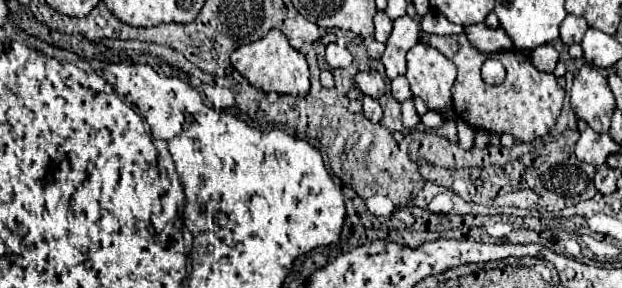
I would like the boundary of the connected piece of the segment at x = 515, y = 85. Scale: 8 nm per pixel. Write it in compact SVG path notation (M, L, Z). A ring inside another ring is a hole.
M421 32L421 38L425 44L435 46L441 54L445 54L455 66L457 66L457 80L451 88L453 94L453 110L455 114L465 120L475 130L487 130L491 134L501 136L503 132L509 132L519 142L533 142L537 138L543 138L549 134L559 118L565 90L557 84L557 78L553 74L539 72L527 54L521 50L507 50L497 54L481 54L477 52L465 34L457 36L433 36ZM487 58L497 58L505 66L505 80L503 84L489 86L481 78L481 66Z

